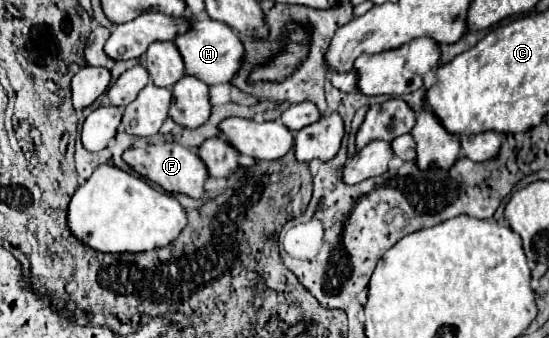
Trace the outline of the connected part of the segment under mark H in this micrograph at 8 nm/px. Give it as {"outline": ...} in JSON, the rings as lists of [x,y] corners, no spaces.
{"outline":[[[196,19],[196,23],[200,23],[200,27],[196,27],[196,31],[188,31],[188,35],[180,35],[180,39],[176,39],[176,47],[182,53],[184,65],[186,65],[186,73],[194,75],[198,79],[202,79],[208,85],[218,85],[218,83],[230,83],[238,69],[244,63],[246,51],[242,45],[242,39],[226,25],[214,19]]]}

